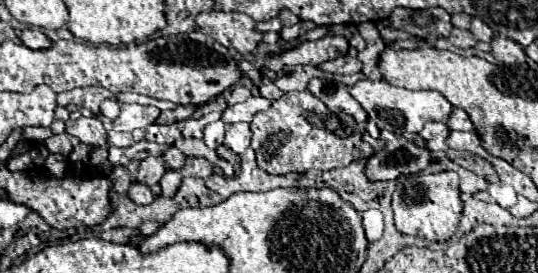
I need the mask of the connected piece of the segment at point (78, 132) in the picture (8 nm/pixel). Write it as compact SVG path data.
M80 117L80 119L70 119L66 121L66 133L70 133L72 137L80 139L86 145L94 145L94 147L108 147L106 143L106 129L102 125L102 121L98 121L96 117Z

